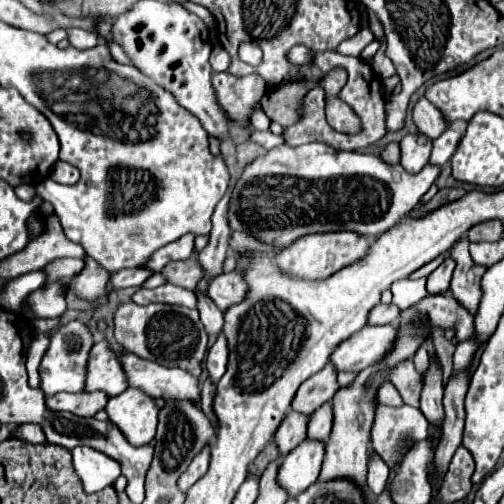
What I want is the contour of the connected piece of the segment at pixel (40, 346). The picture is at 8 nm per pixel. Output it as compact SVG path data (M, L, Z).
M34 335L32 343L30 343L30 347L28 347L28 361L26 361L26 367L28 367L28 383L30 383L30 387L34 387L34 389L40 389L38 365L40 365L40 359L42 359L46 347L48 347L46 335Z

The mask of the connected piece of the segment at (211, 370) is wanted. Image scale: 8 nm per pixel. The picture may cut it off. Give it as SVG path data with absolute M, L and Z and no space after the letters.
M224 333L218 335L216 343L208 349L208 357L206 357L206 367L208 367L208 375L214 383L220 381L220 377L226 371L226 363L228 363L228 345L226 345L226 337Z

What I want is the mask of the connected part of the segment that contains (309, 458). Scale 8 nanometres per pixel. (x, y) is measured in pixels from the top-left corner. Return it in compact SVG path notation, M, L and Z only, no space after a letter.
M302 441L298 449L292 449L280 467L278 483L290 493L298 495L306 491L320 475L320 465L324 457L324 443L322 441Z

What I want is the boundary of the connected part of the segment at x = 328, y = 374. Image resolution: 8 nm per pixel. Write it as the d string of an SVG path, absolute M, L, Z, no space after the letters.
M328 363L322 371L318 371L314 377L310 377L306 383L300 385L292 409L298 409L304 415L312 415L318 407L322 407L326 401L334 397L334 393L340 389L336 381L336 369L332 363Z

